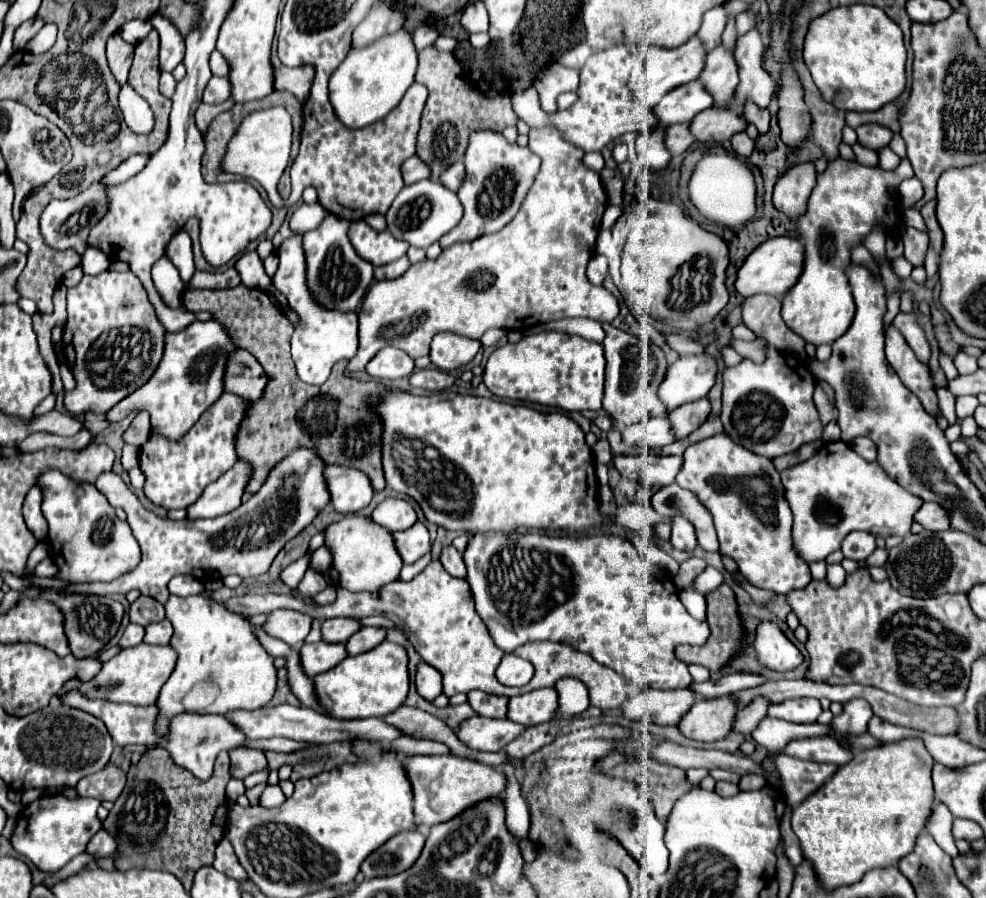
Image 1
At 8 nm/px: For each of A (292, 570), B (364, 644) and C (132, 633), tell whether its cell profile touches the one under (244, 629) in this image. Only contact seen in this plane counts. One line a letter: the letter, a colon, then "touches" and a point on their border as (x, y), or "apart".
A: apart
B: apart
C: apart

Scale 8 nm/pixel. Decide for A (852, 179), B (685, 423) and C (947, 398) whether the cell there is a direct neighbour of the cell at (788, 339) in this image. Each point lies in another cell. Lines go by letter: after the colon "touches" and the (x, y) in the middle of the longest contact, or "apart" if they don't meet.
A: touches (788, 326)
B: apart
C: apart

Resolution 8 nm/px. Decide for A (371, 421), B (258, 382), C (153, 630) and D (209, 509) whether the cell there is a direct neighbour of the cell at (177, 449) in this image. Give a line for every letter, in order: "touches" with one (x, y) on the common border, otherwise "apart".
A: touches (237, 432)
B: touches (237, 395)
C: apart
D: touches (210, 483)

